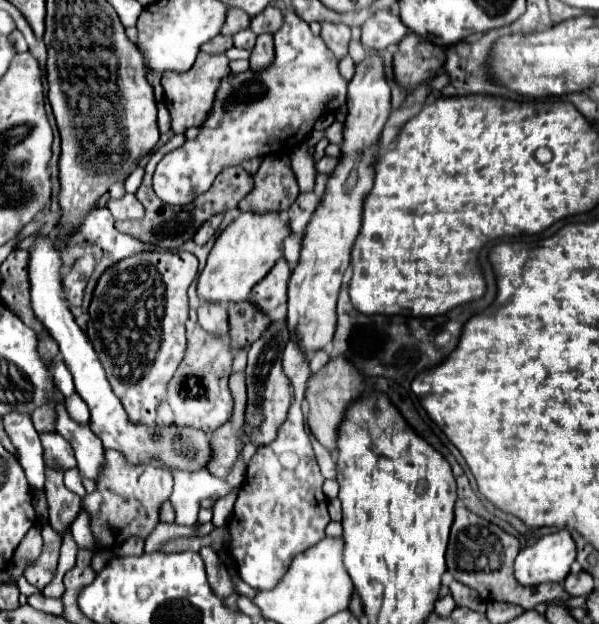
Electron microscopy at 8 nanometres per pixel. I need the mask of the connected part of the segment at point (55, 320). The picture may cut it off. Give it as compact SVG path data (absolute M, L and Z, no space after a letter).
M34 234L34 244L30 248L30 262L28 262L28 280L30 280L30 300L36 318L44 324L50 336L60 346L62 360L66 368L74 376L74 386L78 396L88 404L90 410L90 428L102 440L104 450L118 450L124 454L128 464L150 464L156 462L158 466L174 472L174 470L188 470L198 472L208 468L208 456L212 456L212 448L208 448L208 434L196 428L184 428L178 424L134 424L122 402L110 388L110 382L104 374L104 368L84 332L74 322L74 316L68 308L64 298L64 284L62 284L62 260L60 252L52 240L52 236Z

